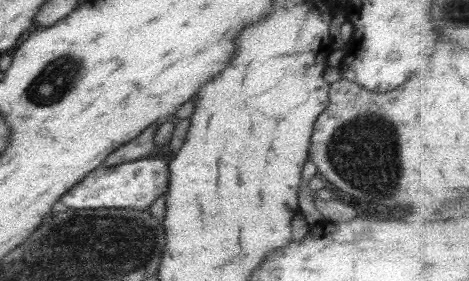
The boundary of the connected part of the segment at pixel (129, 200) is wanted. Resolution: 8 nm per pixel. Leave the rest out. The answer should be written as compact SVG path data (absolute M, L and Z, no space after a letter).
M141 157L139 160L119 163L115 166L95 167L87 173L81 182L67 190L59 202L67 208L113 208L125 210L143 210L158 197L167 193L168 164L163 159Z

